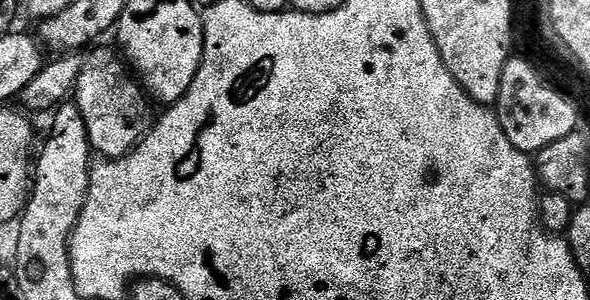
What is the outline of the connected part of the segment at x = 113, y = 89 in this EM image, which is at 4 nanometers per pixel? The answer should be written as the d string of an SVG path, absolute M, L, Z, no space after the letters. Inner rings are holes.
M96 48L90 49L84 57L84 68L80 71L79 82L76 83L73 98L77 109L80 110L84 124L87 126L89 143L94 151L106 159L117 159L133 151L137 144L144 139L146 133L155 123L155 112L153 116L146 93L128 70L120 53L115 48L114 50L111 48Z

